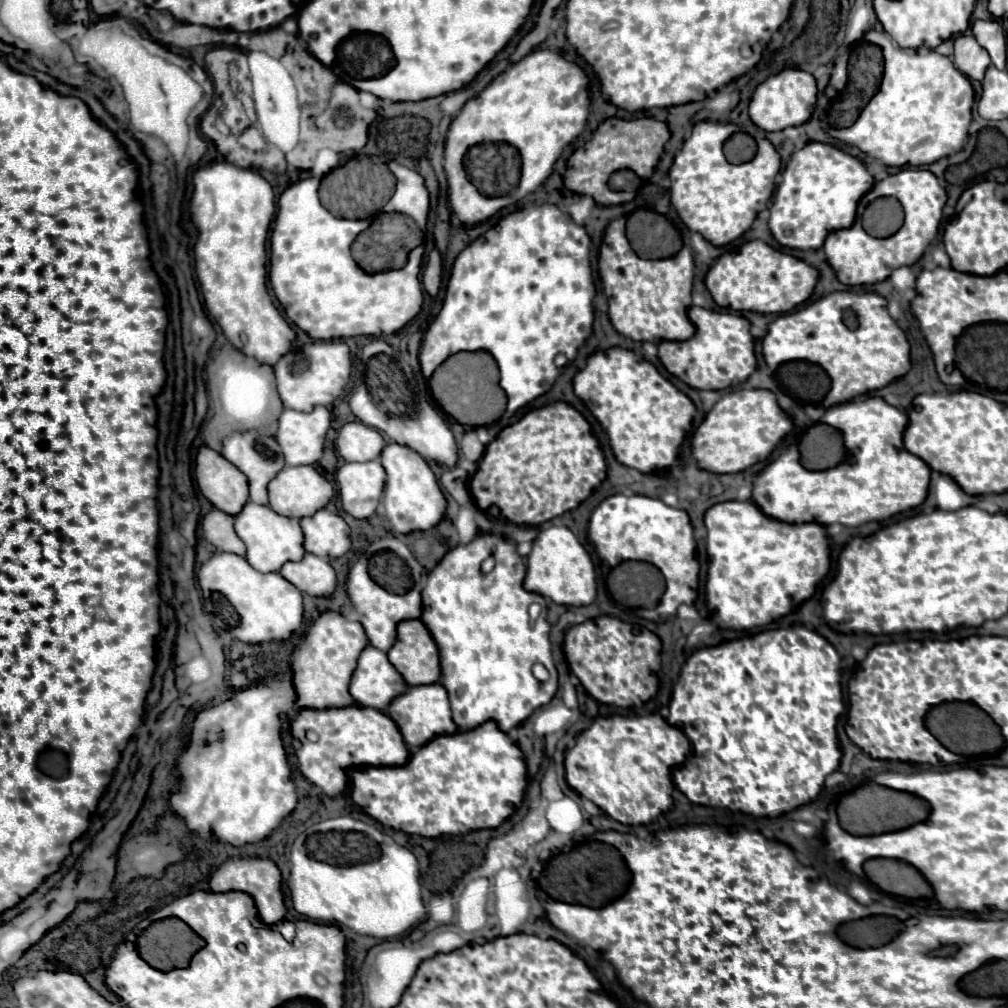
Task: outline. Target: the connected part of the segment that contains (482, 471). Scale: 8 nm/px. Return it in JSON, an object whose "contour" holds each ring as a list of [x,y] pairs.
{"contour":[[[548,404],[544,408],[528,412],[522,420],[512,426],[506,426],[496,440],[492,440],[484,456],[470,478],[470,494],[476,506],[492,518],[504,518],[518,526],[540,526],[552,518],[576,508],[584,502],[592,490],[606,478],[604,454],[598,446],[598,440],[590,434],[590,424],[584,416],[574,410],[570,404]]]}

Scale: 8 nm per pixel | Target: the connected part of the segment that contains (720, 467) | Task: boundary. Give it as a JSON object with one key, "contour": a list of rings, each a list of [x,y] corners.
{"contour":[[[738,390],[724,394],[692,436],[692,456],[698,468],[714,474],[742,472],[748,466],[766,460],[774,446],[792,430],[792,420],[776,404],[770,390]]]}

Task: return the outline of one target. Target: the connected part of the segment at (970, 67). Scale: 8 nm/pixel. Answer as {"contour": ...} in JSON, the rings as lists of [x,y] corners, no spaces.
{"contour":[[[958,36],[954,40],[954,66],[970,80],[982,80],[990,66],[990,56],[974,36]]]}

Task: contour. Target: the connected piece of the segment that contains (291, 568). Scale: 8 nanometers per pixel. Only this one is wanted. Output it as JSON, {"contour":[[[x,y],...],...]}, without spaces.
{"contour":[[[304,554],[298,562],[286,562],[280,574],[300,592],[310,596],[330,596],[336,586],[336,574],[328,560],[310,554]]]}

